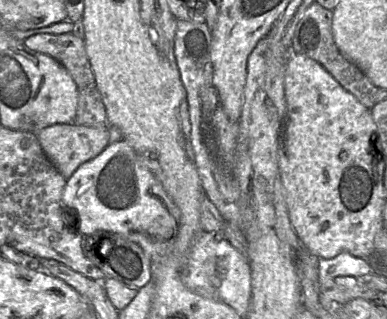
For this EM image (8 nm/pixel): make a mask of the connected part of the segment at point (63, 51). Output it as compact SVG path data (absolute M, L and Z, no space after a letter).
M71 33L37 34L27 38L24 45L28 49L46 54L60 63L69 72L79 90L94 87L95 77L83 39Z

